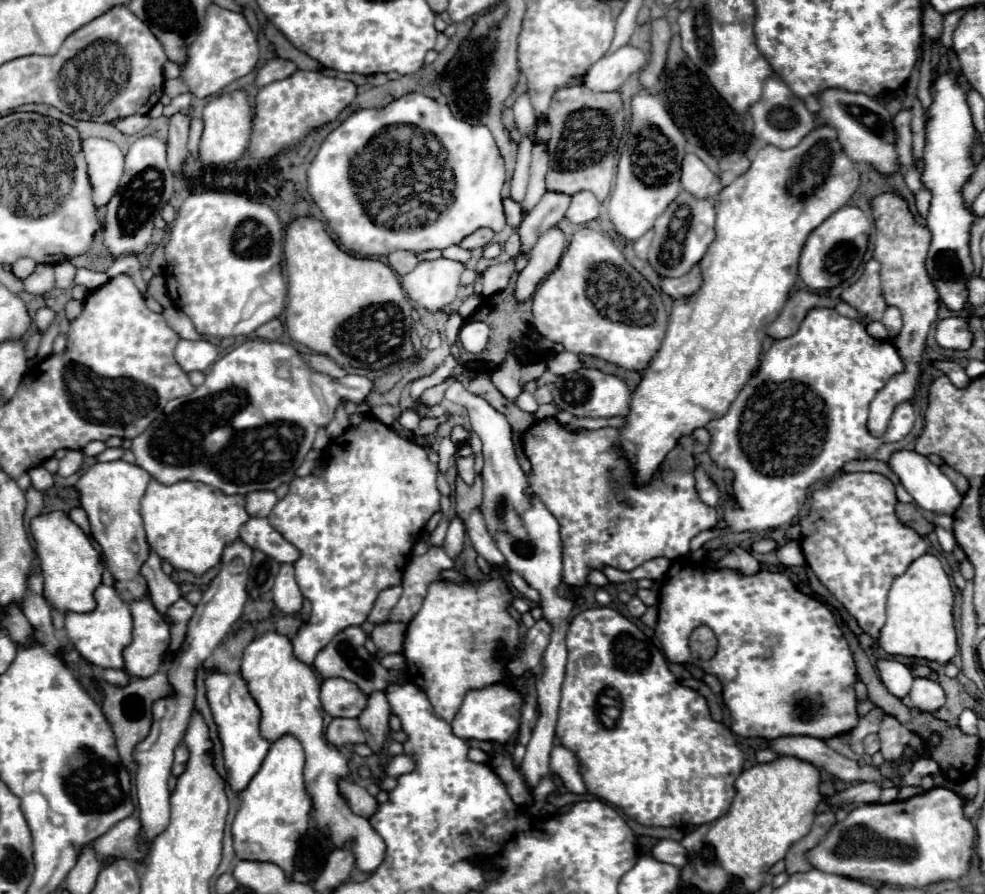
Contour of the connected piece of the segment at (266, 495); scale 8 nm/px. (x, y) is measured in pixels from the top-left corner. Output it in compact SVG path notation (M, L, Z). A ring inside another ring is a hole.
M258 490L252 494L246 494L246 510L250 516L268 516L272 506L278 502L274 492L268 490Z

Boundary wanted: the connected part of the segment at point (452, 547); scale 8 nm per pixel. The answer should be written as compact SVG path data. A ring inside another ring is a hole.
M456 516L456 518L450 520L450 526L446 530L442 548L444 548L444 552L448 556L456 558L456 556L460 556L460 552L464 548L464 540L466 540L466 528L464 528L464 522Z

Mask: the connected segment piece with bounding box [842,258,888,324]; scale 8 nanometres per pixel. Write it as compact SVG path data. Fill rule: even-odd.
M874 258L868 260L862 276L842 292L842 300L854 306L860 314L864 314L866 324L874 320L882 320L882 314L888 306L882 298L878 270L880 270L880 264Z

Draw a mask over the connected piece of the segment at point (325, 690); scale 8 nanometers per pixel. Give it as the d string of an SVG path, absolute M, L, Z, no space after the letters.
M326 678L322 682L320 700L324 710L334 718L358 718L368 698L354 682L348 682L344 678Z

